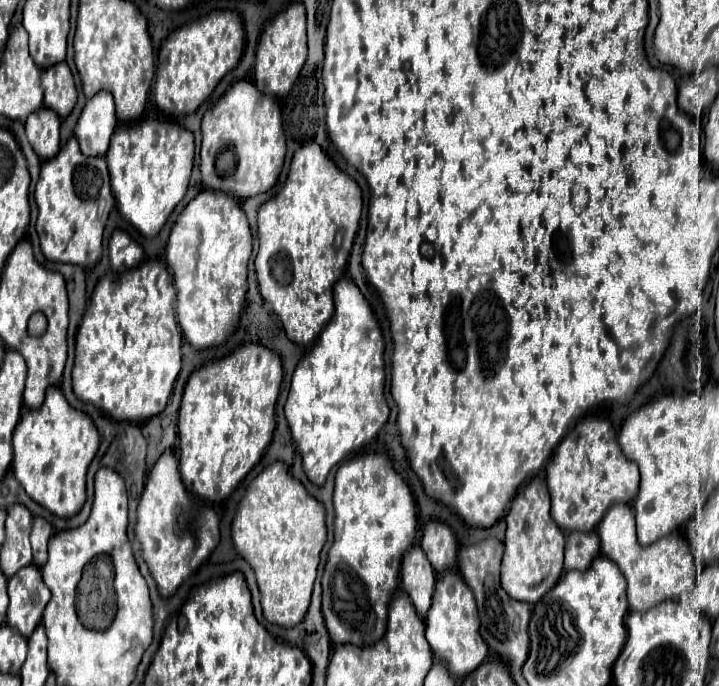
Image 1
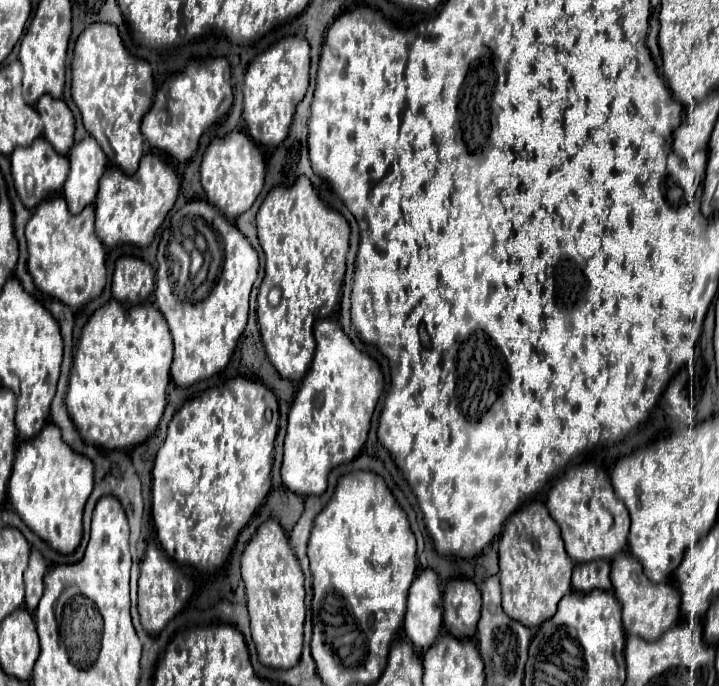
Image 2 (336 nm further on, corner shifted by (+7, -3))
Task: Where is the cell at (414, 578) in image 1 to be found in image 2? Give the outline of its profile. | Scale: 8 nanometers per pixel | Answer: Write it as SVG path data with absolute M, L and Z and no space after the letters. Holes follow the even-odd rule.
M420 570L408 594L404 634L418 648L430 648L442 632L442 588L432 570Z

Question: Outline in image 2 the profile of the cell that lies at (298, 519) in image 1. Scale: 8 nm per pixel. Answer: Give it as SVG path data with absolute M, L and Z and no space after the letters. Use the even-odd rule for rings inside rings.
M276 520L260 526L242 554L242 578L246 582L252 640L258 660L268 668L288 670L298 664L304 634L304 574L290 548L288 536Z

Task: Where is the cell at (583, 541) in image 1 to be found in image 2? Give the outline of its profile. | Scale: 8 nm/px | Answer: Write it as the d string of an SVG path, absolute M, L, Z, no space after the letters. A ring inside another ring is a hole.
M596 560L596 562L586 562L586 564L576 564L574 574L572 574L572 588L576 592L592 592L592 590L612 590L610 582L610 570L612 562L608 560Z

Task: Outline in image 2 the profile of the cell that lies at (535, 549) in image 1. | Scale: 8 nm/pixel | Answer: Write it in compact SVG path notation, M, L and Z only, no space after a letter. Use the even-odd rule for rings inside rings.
M530 502L510 516L500 538L500 584L504 612L526 628L540 626L556 614L558 602L572 590L570 576L574 562L564 550L558 524L542 502Z

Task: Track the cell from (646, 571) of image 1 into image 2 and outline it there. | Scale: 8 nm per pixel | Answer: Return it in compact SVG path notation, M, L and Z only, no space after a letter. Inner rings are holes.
M618 554L612 560L612 586L614 586L614 594L620 600L622 606L622 624L624 624L624 632L628 636L640 636L642 640L658 640L668 628L672 628L678 622L680 616L680 592L676 586L668 584L668 582L660 582L660 584L652 584L644 572L642 566L630 556L630 554Z

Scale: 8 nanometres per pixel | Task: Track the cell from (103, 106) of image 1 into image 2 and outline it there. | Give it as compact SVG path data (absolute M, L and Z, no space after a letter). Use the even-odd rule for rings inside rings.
M86 136L82 142L74 144L70 150L70 172L64 182L62 196L68 200L72 214L82 212L86 206L94 204L98 192L98 180L108 164L106 154L92 136Z

